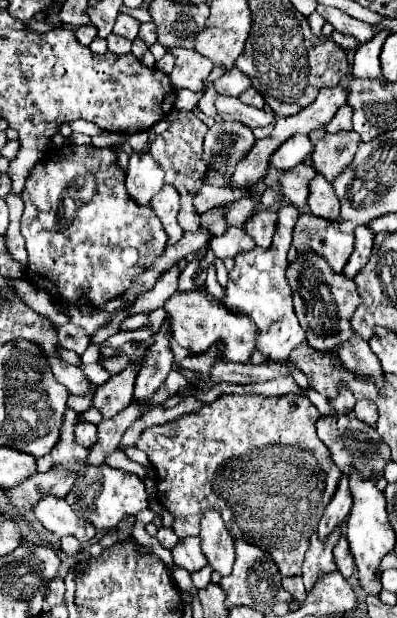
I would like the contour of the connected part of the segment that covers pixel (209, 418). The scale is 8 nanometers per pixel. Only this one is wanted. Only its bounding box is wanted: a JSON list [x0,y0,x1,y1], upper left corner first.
[137,394,341,538]

